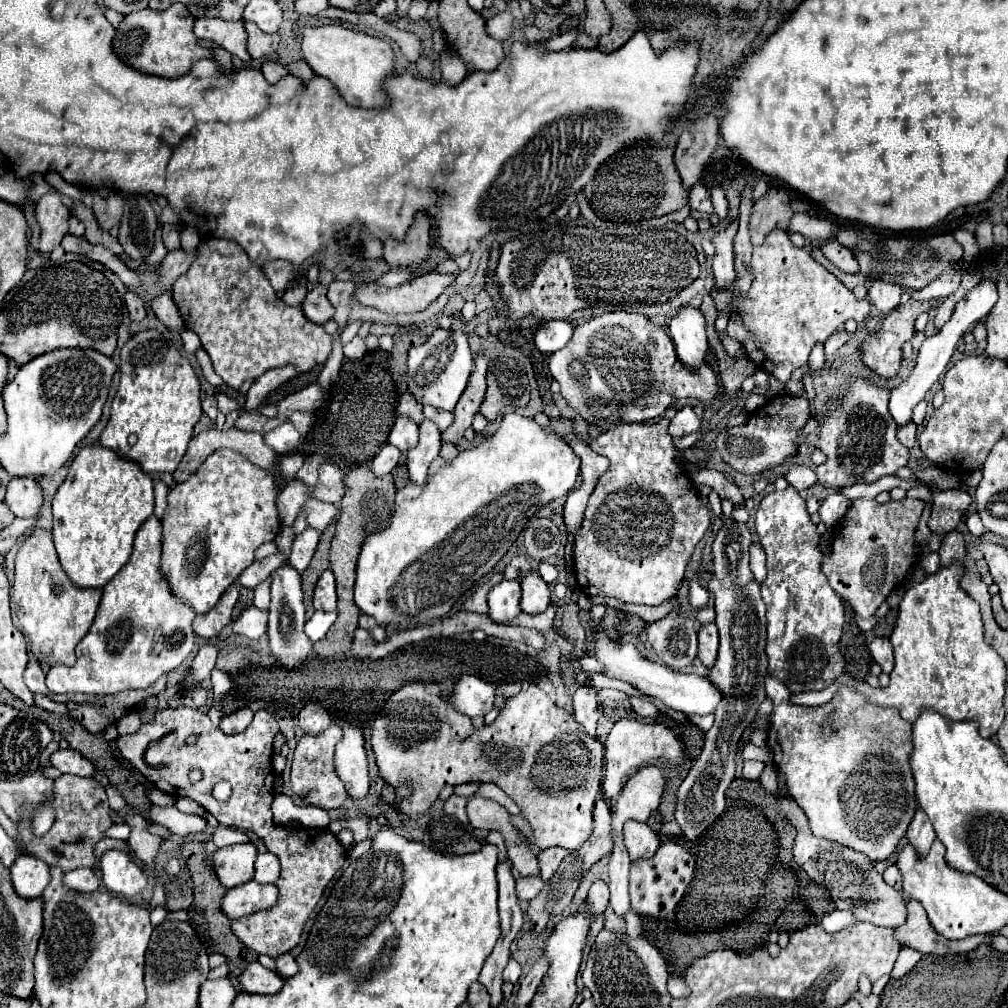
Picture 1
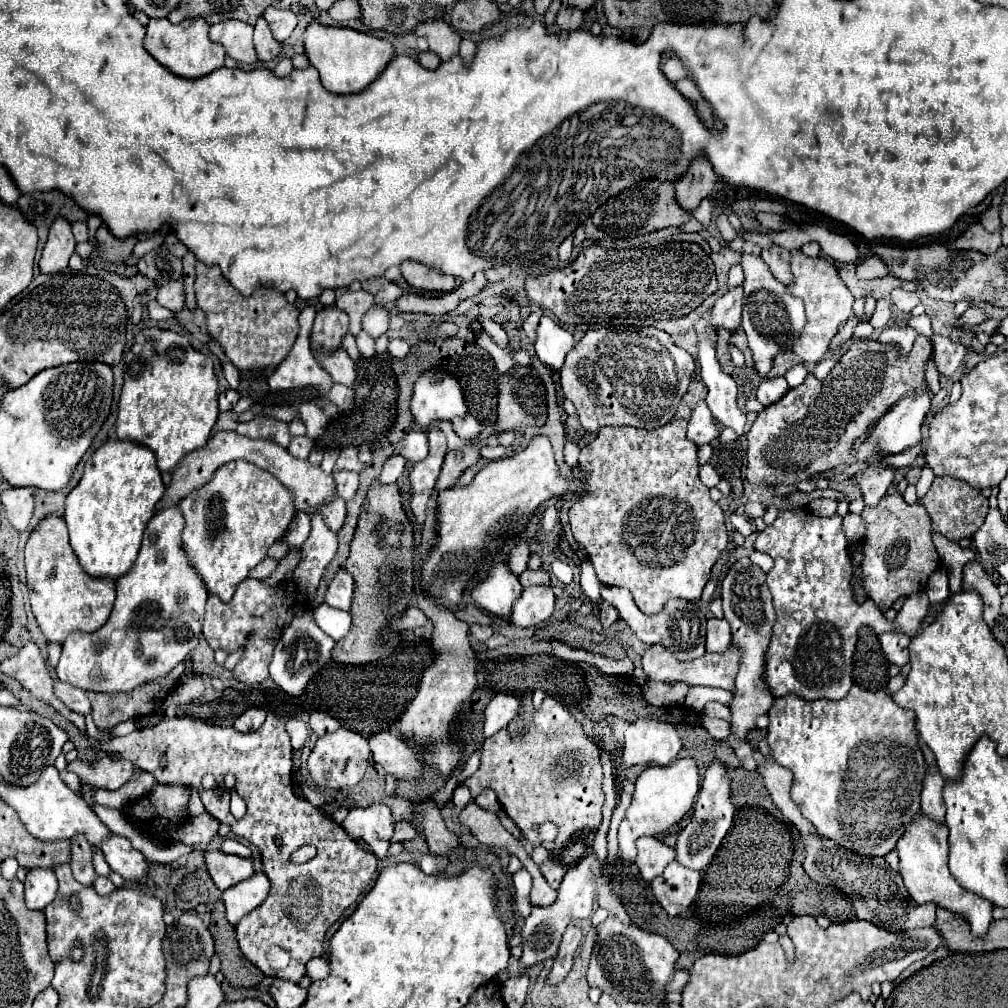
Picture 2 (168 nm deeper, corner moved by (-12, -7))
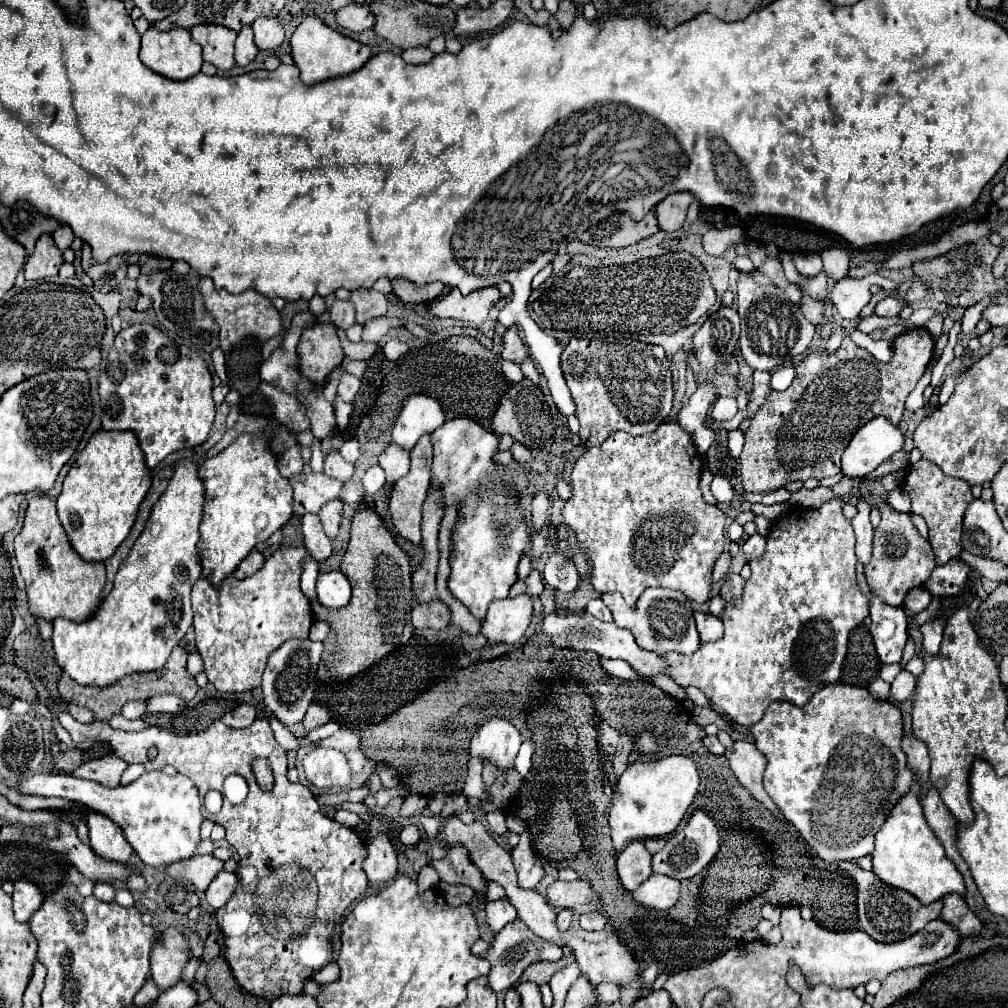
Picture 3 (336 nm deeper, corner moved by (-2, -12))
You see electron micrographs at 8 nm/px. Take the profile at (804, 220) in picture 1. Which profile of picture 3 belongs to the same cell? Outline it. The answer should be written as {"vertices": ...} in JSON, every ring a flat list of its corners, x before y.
{"vertices":[[825,249,821,253,823,265,825,265,825,273,827,277,831,277,833,281,841,281,845,277,849,277,849,255,843,249]]}

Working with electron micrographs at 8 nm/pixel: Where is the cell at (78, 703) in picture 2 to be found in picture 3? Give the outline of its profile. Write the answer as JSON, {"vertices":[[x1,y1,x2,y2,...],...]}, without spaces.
{"vertices":[[69,703,69,705,67,705,67,711,69,711,77,721,81,721,81,723,93,723,93,721,95,721,93,711,87,709,87,707,79,707,79,705,75,705,75,703]]}

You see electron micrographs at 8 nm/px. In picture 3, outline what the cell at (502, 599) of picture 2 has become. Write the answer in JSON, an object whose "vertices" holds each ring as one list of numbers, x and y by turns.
{"vertices":[[453,417,431,433,431,443,435,449,431,465,431,489,439,489,443,507,453,505,457,513,461,513,451,533,449,591,477,619,485,619,487,605,495,599,505,599,509,595,511,585,517,581,517,565,529,541,525,523,525,503,515,495,517,487,515,483,509,483,505,467,495,461,495,455,499,453,499,437,481,427,477,421,469,417]]}

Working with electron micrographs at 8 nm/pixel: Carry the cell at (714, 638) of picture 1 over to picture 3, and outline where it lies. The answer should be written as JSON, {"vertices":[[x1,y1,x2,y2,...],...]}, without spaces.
{"vertices":[[695,611,695,621,697,621,697,631,701,637,701,643,709,643,709,641,717,641,721,639,723,633,723,621,711,613,701,613]]}

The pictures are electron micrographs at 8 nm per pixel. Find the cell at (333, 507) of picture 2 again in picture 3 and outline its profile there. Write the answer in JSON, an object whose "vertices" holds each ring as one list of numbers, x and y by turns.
{"vertices":[[333,499,329,503,323,505,319,517,321,517,321,523,325,527,325,533,329,539,335,539,337,535,337,529,339,529,339,521,341,521,341,511,343,511,343,505,339,499]]}

